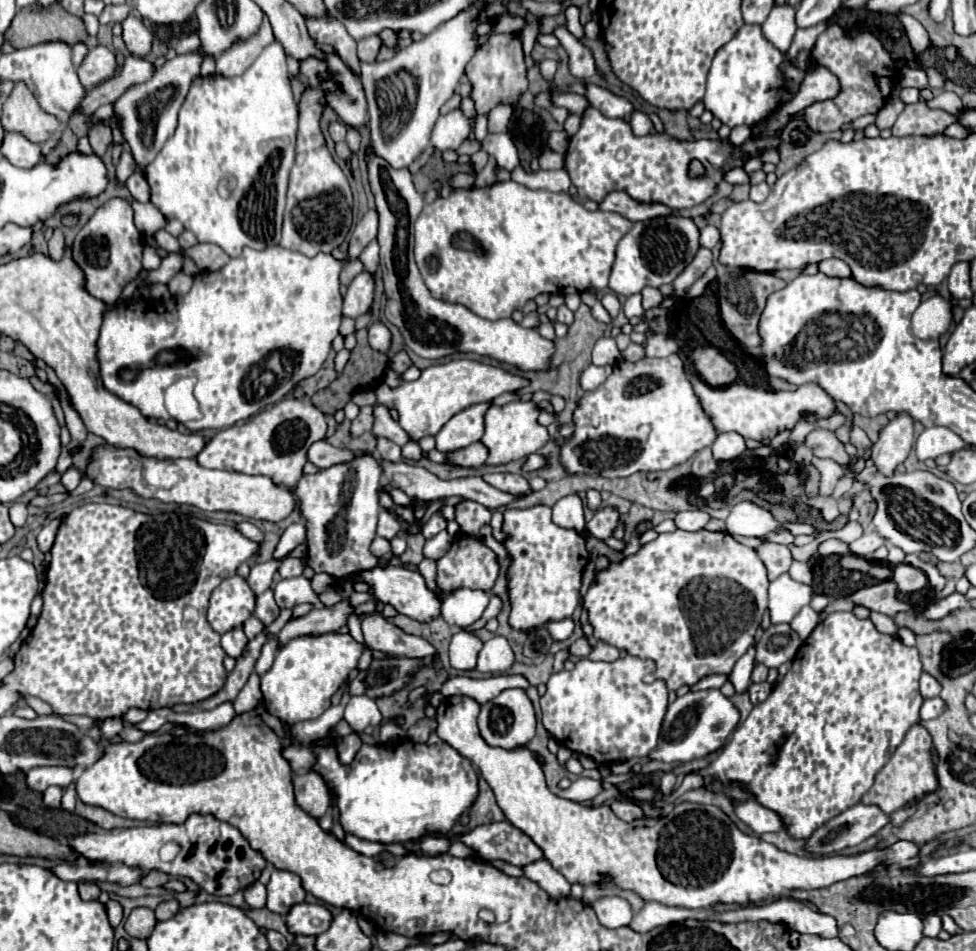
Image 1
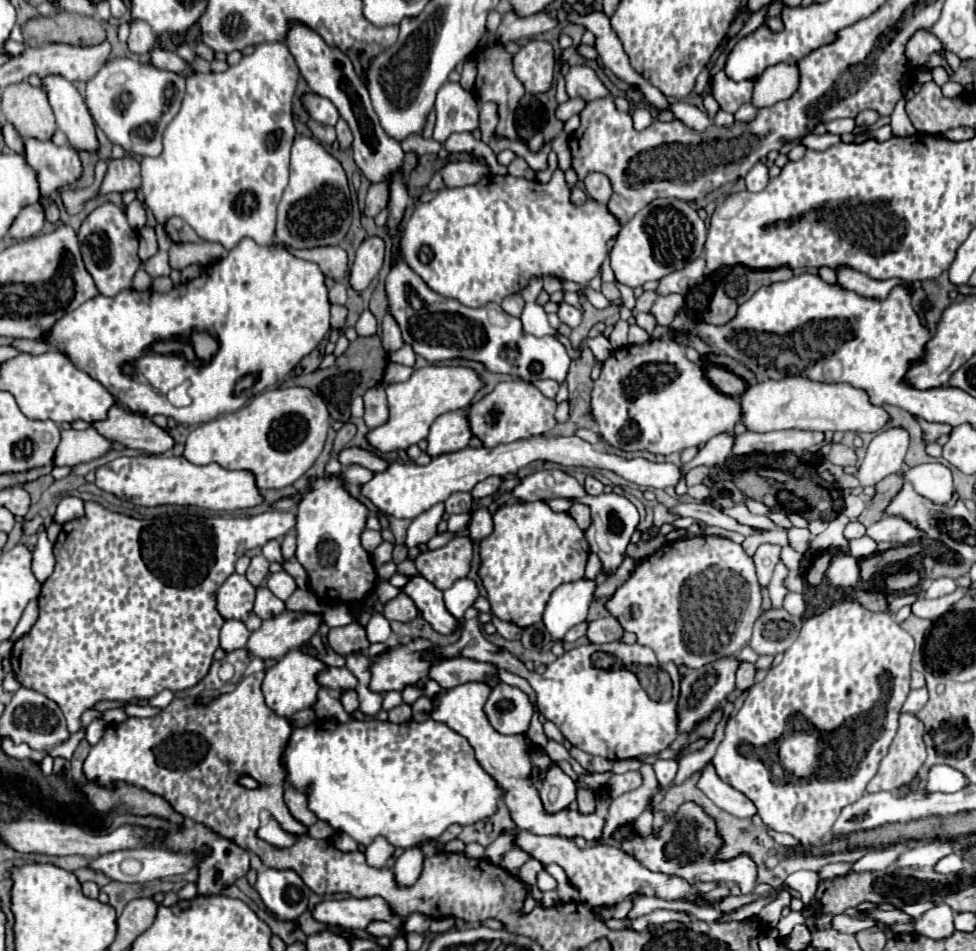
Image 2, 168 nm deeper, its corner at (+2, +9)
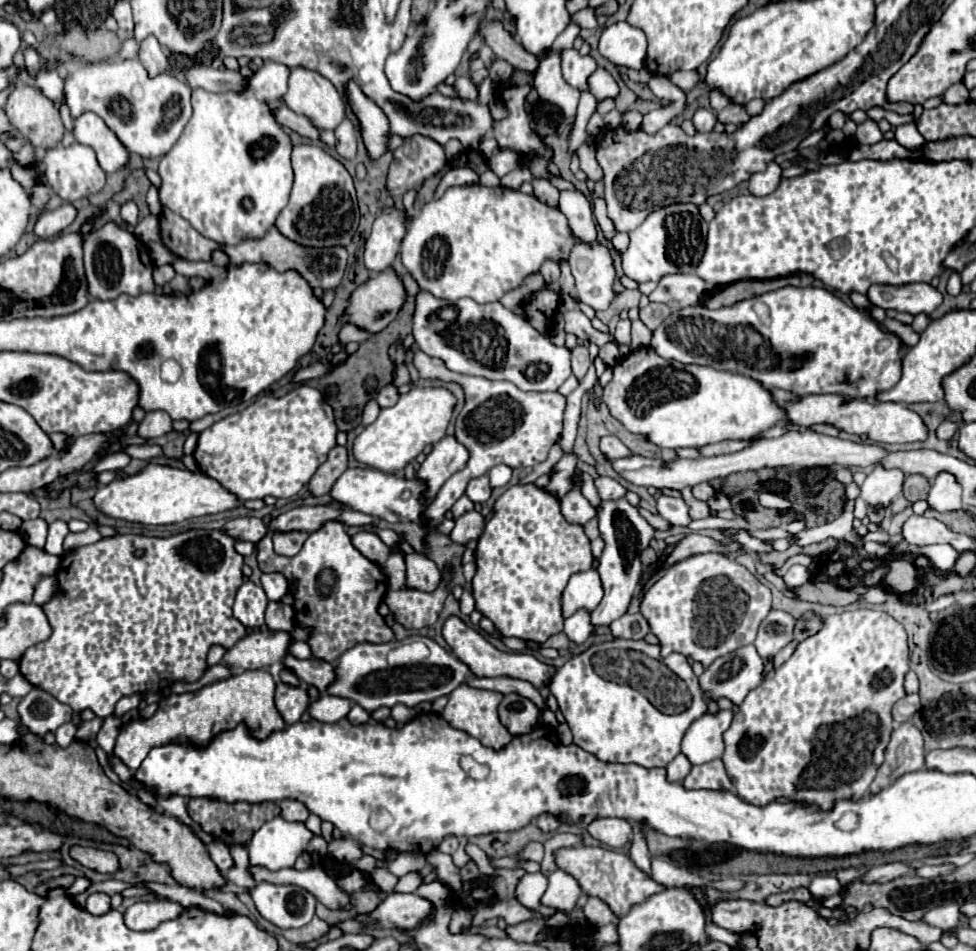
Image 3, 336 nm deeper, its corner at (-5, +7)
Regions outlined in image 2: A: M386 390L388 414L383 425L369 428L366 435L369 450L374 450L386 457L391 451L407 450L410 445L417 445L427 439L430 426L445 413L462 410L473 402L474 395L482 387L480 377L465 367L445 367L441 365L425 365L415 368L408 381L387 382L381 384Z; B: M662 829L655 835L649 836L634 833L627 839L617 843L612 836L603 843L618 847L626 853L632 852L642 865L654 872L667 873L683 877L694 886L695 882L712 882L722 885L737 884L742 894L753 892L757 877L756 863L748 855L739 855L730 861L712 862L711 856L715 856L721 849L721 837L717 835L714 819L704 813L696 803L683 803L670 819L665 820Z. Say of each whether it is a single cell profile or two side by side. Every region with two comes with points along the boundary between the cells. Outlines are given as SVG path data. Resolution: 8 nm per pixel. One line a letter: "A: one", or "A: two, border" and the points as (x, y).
A: one
B: one

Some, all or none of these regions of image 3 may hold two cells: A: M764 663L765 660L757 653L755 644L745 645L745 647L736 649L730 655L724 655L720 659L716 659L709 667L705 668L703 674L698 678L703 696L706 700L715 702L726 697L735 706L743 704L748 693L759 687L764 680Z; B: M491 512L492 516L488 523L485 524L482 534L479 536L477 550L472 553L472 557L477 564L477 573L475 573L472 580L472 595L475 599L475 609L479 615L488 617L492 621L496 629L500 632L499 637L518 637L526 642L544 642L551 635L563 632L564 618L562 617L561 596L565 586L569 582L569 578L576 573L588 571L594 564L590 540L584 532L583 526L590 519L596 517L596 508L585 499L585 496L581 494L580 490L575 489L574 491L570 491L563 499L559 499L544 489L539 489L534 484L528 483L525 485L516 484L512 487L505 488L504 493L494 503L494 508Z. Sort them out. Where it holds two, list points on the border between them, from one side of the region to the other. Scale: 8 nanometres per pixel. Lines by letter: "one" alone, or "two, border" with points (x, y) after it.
A: one
B: two, border (560, 499), (559, 508), (562, 514), (570, 522), (582, 526)

